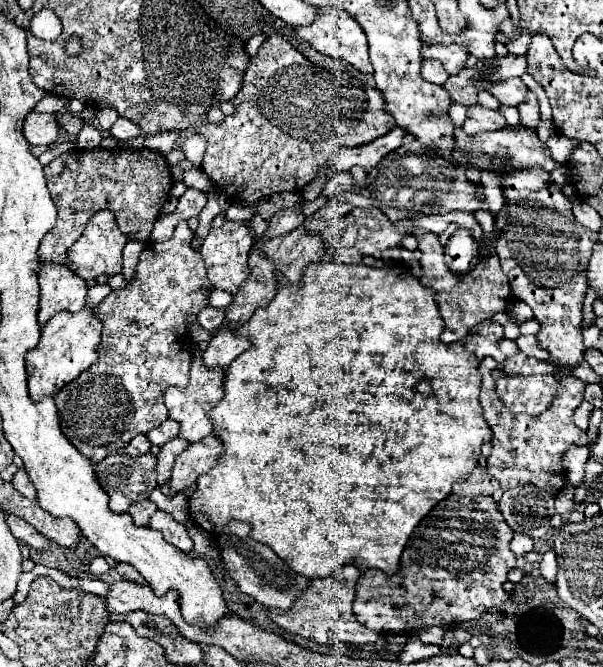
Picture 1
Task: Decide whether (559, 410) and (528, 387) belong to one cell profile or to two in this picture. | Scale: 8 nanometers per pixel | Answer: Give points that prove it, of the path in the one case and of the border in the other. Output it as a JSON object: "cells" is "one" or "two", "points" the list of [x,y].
{"cells":"two","points":[[494,388],[496,395],[509,410],[515,413],[538,416],[547,410],[553,401],[554,395],[557,393],[560,386],[558,375]]}

